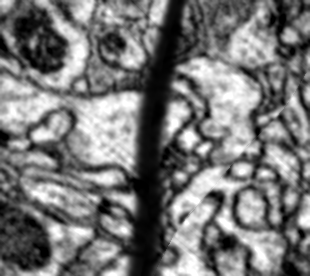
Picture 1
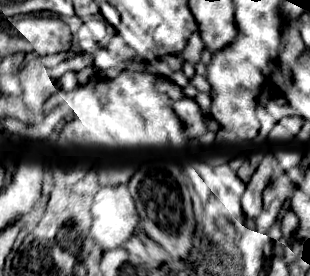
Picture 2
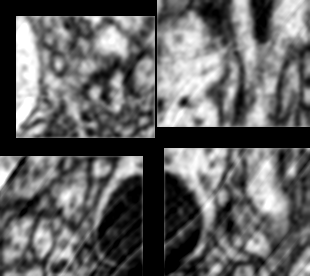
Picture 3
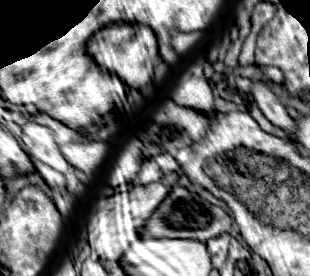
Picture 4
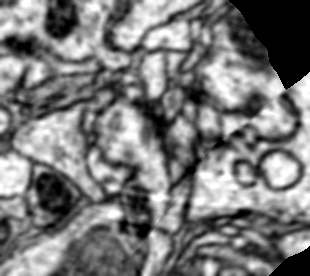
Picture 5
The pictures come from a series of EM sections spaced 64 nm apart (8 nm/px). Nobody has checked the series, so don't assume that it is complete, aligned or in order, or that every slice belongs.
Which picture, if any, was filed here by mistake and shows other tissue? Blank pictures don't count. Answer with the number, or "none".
3

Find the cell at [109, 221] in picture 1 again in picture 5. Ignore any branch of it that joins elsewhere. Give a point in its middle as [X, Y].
[174, 35]

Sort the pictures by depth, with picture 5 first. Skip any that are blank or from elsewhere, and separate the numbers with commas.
5, 4, 2, 1

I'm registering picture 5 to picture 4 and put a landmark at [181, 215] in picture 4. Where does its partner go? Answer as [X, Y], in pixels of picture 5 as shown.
[56, 189]

